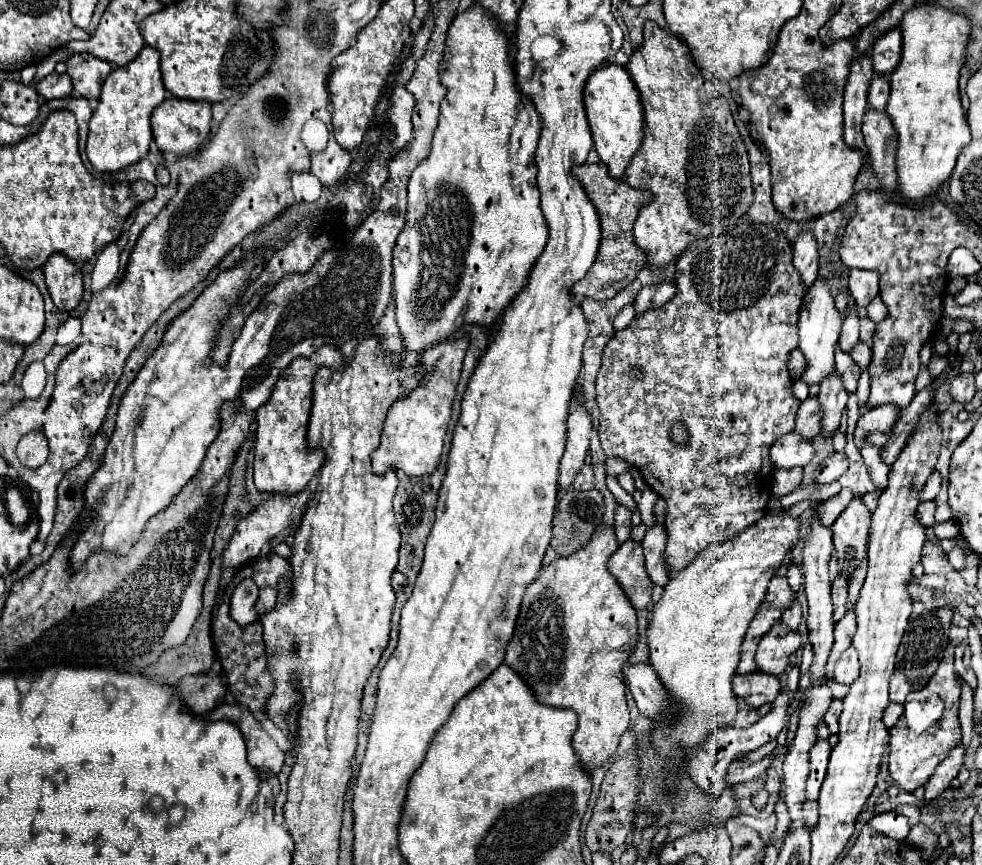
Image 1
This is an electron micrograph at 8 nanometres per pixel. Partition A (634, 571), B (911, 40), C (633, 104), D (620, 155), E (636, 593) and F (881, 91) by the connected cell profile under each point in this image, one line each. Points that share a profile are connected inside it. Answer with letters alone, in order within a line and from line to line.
A E
B
C D
F

